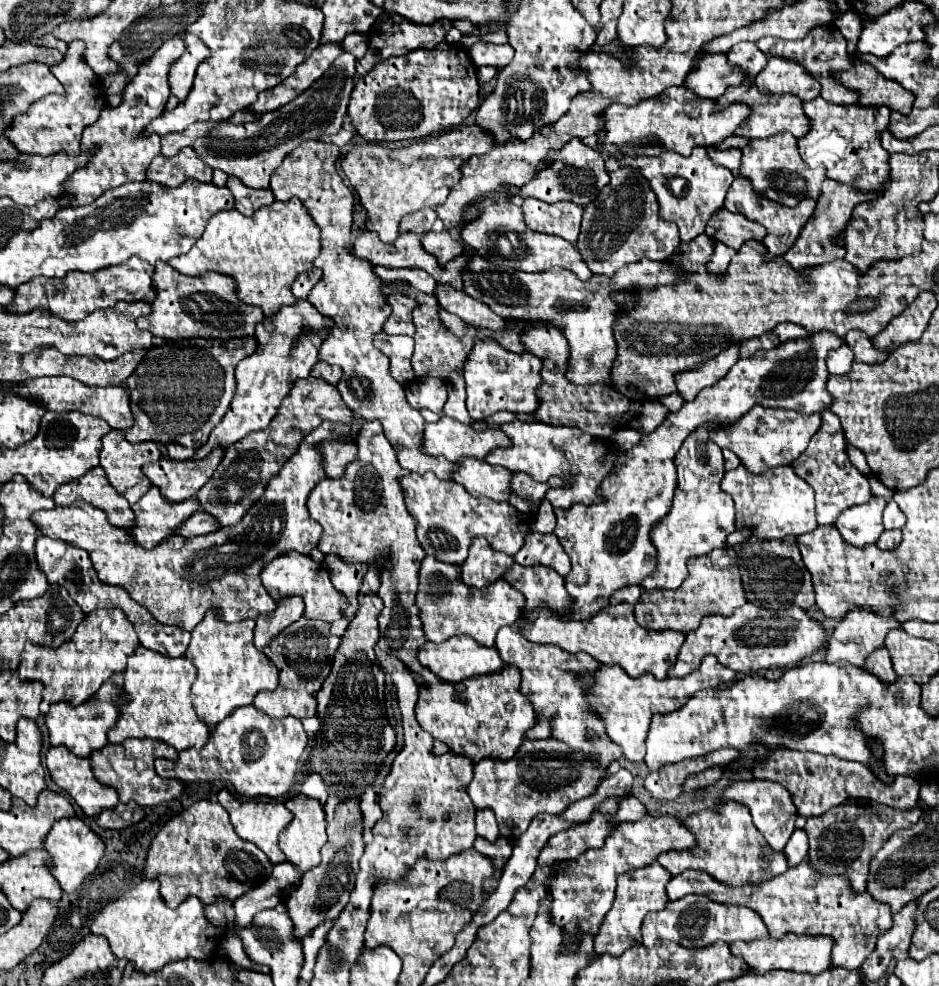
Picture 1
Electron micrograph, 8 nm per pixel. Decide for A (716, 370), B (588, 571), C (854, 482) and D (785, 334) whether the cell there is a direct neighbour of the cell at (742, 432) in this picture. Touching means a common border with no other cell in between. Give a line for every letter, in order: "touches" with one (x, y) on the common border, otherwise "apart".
A: apart
B: touches (770, 407)
C: touches (810, 438)
D: apart

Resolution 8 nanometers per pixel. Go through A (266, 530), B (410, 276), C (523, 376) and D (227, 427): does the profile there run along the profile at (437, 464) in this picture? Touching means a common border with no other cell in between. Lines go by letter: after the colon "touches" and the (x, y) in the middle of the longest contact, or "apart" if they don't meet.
A: touches (359, 416)
B: touches (378, 275)
C: apart
D: touches (326, 316)

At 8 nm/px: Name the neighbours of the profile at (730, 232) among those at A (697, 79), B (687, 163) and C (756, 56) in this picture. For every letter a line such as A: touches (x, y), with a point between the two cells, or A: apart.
A: apart
B: touches (710, 217)
C: apart

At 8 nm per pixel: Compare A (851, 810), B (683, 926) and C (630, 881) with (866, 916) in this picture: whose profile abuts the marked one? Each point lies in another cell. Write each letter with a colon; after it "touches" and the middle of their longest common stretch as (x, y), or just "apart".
A: touches (835, 874)
B: touches (727, 903)
C: touches (665, 889)

